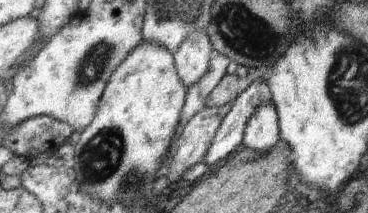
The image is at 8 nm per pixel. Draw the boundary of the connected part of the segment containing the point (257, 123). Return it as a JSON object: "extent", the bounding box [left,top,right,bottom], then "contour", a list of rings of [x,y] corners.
{"extent":[243,99,282,153],"contour":[[[267,99],[256,107],[243,140],[246,147],[261,153],[271,151],[282,140],[279,114],[272,101]]]}

